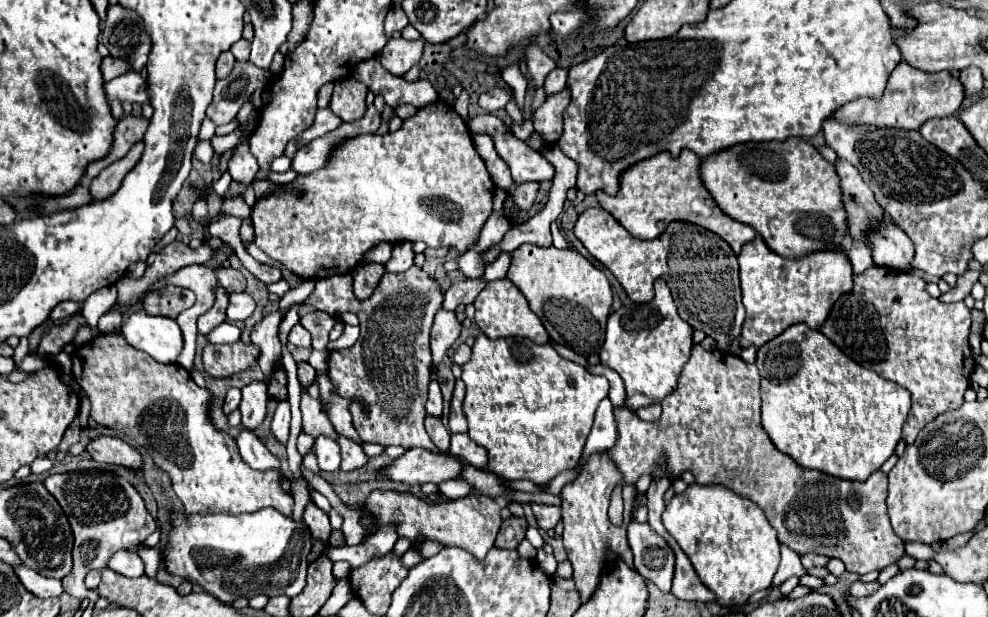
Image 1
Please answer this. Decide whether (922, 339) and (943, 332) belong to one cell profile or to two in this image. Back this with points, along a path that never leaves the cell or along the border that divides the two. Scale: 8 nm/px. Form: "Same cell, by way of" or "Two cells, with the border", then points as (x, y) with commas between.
Same cell, by way of (930, 336)

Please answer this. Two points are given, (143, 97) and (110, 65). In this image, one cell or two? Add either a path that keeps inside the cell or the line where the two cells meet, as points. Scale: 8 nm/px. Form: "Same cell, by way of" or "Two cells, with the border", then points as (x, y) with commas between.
Two cells, with the border (104, 82), (112, 81), (113, 79), (120, 77), (121, 75), (126, 75), (127, 73), (129, 73), (129, 71), (132, 70)

